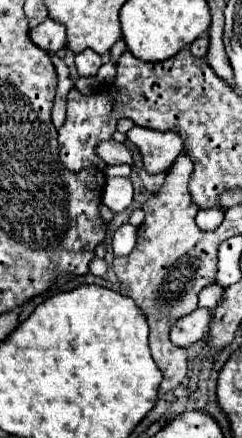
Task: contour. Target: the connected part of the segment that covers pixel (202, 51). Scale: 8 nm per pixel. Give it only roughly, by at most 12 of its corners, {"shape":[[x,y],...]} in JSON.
{"shape":[[206,35],[190,45],[192,55],[206,57],[208,41]]}

